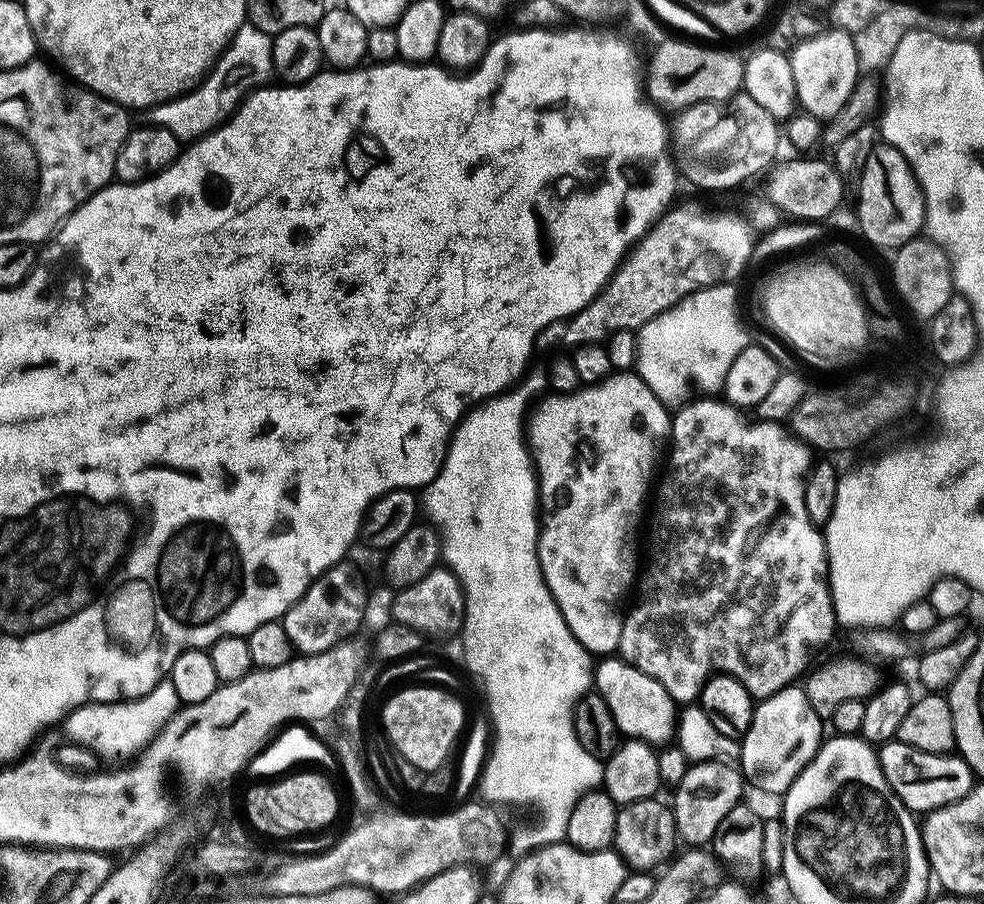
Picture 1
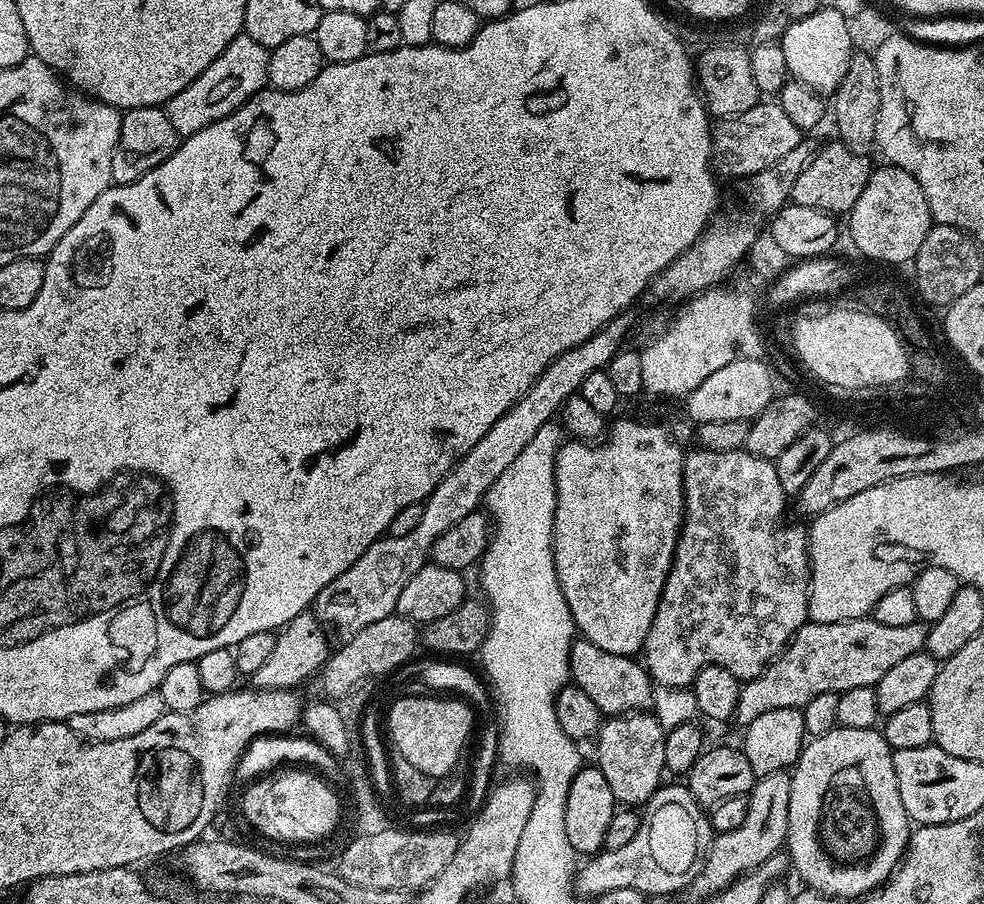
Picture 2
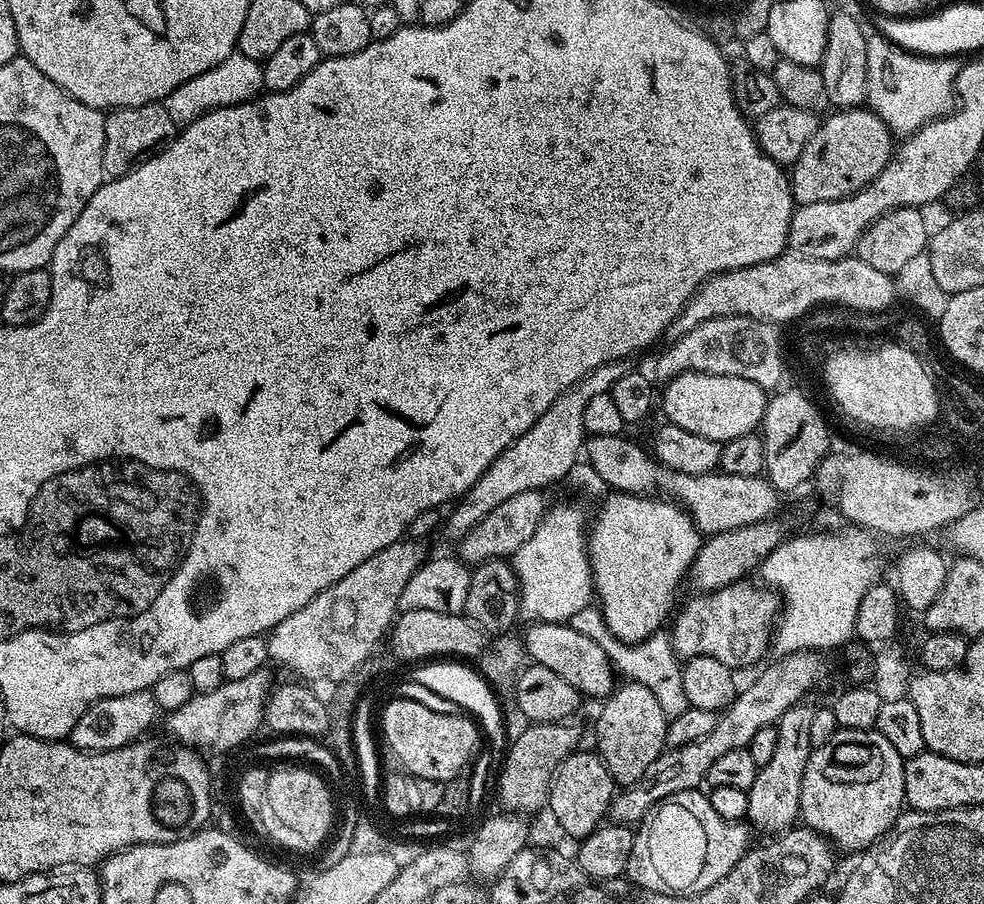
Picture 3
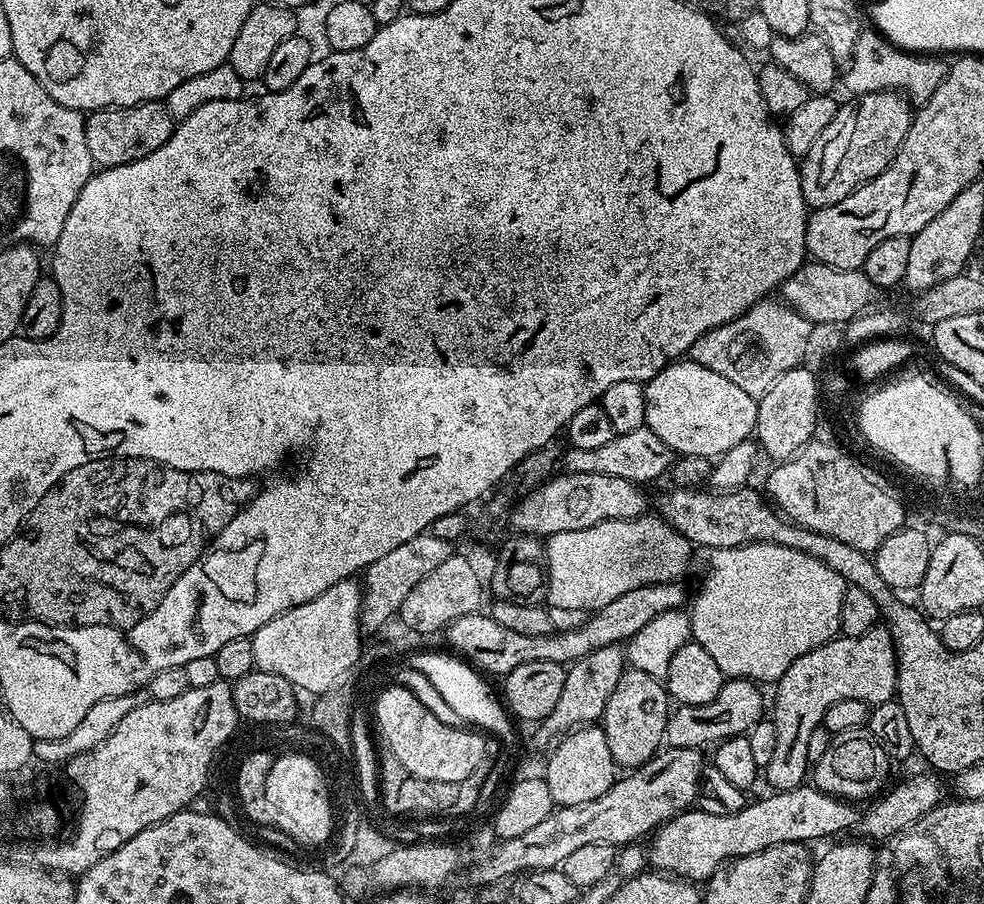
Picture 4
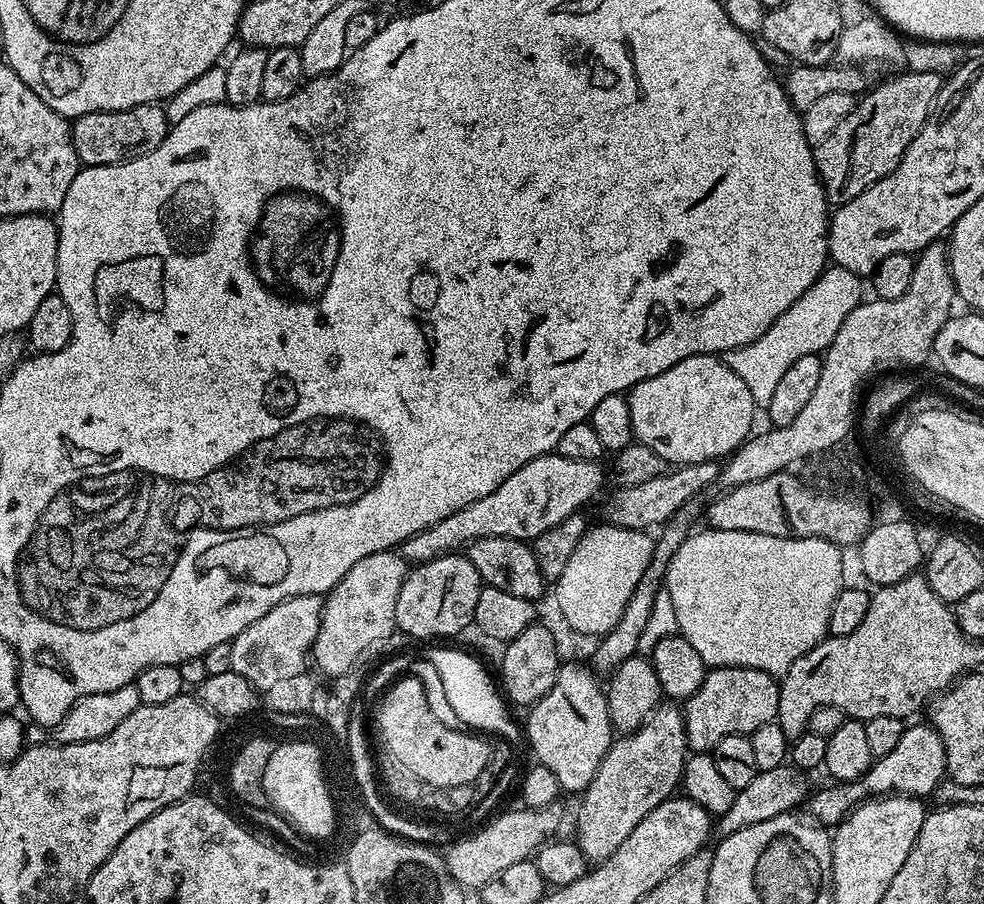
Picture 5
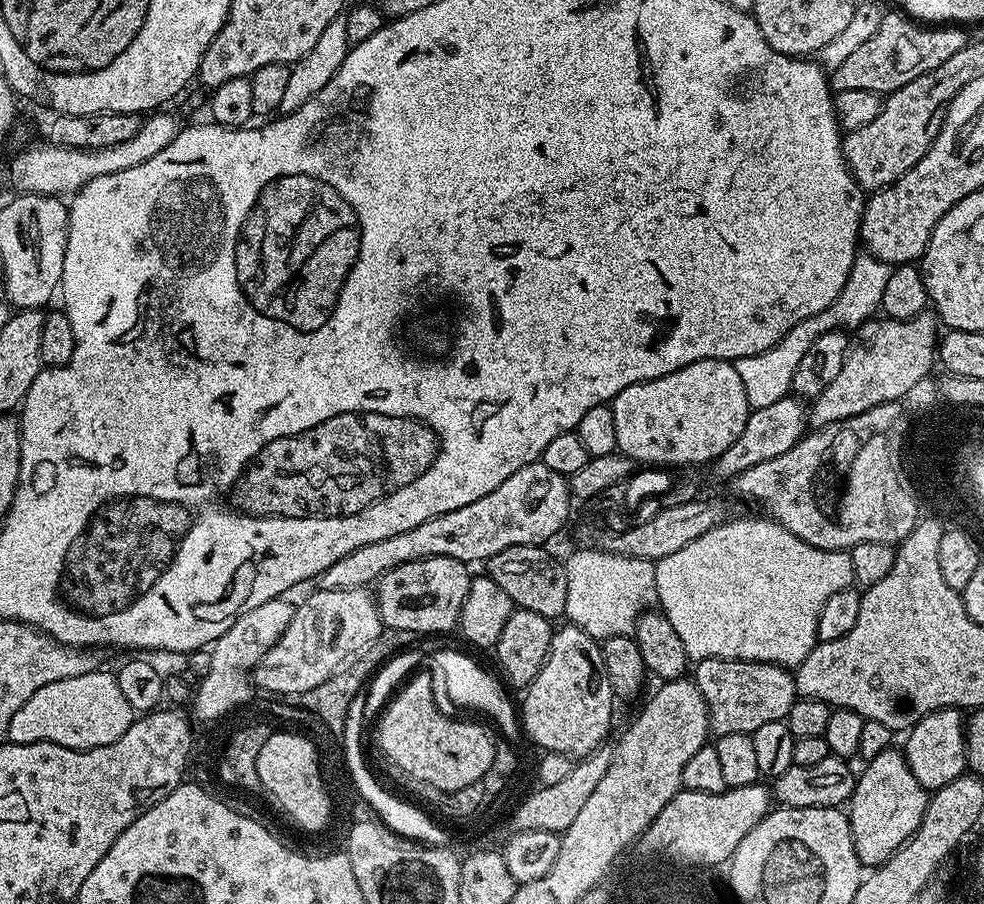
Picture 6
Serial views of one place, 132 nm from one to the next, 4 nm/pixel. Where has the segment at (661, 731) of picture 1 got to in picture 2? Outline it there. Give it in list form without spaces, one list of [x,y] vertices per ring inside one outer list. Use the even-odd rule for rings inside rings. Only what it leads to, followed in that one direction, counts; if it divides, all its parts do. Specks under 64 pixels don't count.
[[[580,638],[572,645],[568,666],[571,679],[582,690],[586,690],[601,714],[618,717],[621,714],[639,713],[652,703],[654,681],[643,663],[637,662],[633,657],[610,654],[589,640]]]

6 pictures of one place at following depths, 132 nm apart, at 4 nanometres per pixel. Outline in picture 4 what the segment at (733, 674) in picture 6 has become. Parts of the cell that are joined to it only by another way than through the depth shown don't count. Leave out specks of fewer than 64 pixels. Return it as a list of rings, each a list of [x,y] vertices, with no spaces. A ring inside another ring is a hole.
[[[725,679],[722,690],[711,702],[702,702],[702,706],[682,704],[671,709],[666,722],[663,743],[670,748],[707,749],[731,736],[742,736],[752,729],[759,720],[765,719],[766,700],[760,693],[761,685],[750,679]]]

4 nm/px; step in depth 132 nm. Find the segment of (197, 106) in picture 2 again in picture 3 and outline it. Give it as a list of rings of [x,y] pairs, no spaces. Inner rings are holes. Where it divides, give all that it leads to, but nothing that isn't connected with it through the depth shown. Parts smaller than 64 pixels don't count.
[[[240,51],[232,52],[218,66],[206,70],[197,78],[184,82],[182,86],[171,92],[163,100],[164,109],[178,128],[188,127],[198,117],[204,116],[218,108],[228,108],[230,105],[247,103],[261,93],[264,85],[263,65],[252,58],[247,58]]]

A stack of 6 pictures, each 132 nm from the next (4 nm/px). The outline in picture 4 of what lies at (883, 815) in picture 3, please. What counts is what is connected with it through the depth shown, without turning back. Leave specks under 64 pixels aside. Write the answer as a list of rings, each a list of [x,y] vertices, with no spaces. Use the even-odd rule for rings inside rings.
[[[867,731],[838,732],[833,735],[826,754],[822,754],[822,758],[815,761],[810,776],[811,779],[816,779],[813,780],[815,787],[830,793],[831,796],[861,802],[860,800],[866,799],[867,796],[875,797],[884,788],[882,786],[888,780],[888,767],[890,761],[887,754]]]

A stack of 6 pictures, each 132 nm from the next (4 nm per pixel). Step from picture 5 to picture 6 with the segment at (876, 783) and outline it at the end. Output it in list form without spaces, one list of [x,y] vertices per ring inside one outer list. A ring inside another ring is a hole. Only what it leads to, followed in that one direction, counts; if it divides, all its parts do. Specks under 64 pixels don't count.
[[[943,708],[926,714],[914,727],[907,729],[908,741],[902,745],[902,751],[914,778],[918,778],[921,786],[935,790],[965,775],[968,762],[965,731],[966,720],[959,708]]]

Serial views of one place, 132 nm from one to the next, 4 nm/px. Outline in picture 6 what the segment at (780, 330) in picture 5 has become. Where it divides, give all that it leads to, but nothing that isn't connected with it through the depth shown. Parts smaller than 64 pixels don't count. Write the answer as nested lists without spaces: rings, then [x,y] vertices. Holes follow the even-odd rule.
[[[867,254],[857,255],[856,261],[850,266],[850,274],[846,286],[842,286],[842,294],[826,310],[798,322],[770,350],[762,350],[762,354],[750,354],[750,358],[738,358],[734,361],[738,370],[738,378],[742,378],[742,387],[746,389],[746,402],[749,409],[771,406],[783,396],[792,392],[792,379],[798,362],[810,350],[814,338],[827,332],[855,330],[866,321],[873,319],[880,312],[883,289],[890,278],[893,265],[882,262]]]

